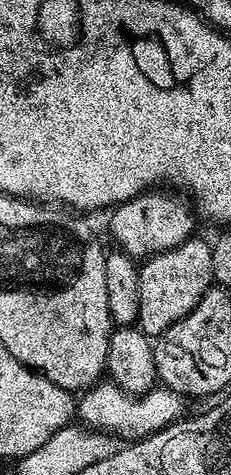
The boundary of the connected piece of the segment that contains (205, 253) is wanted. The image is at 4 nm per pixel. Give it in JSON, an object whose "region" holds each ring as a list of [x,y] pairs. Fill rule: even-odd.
{"region":[[[196,239],[184,240],[174,250],[166,250],[156,256],[147,257],[139,265],[138,327],[149,338],[160,336],[167,328],[174,326],[174,322],[186,318],[186,314],[190,314],[190,310],[198,306],[202,294],[206,294],[206,290],[213,287],[211,243],[207,239],[205,241]]]}

